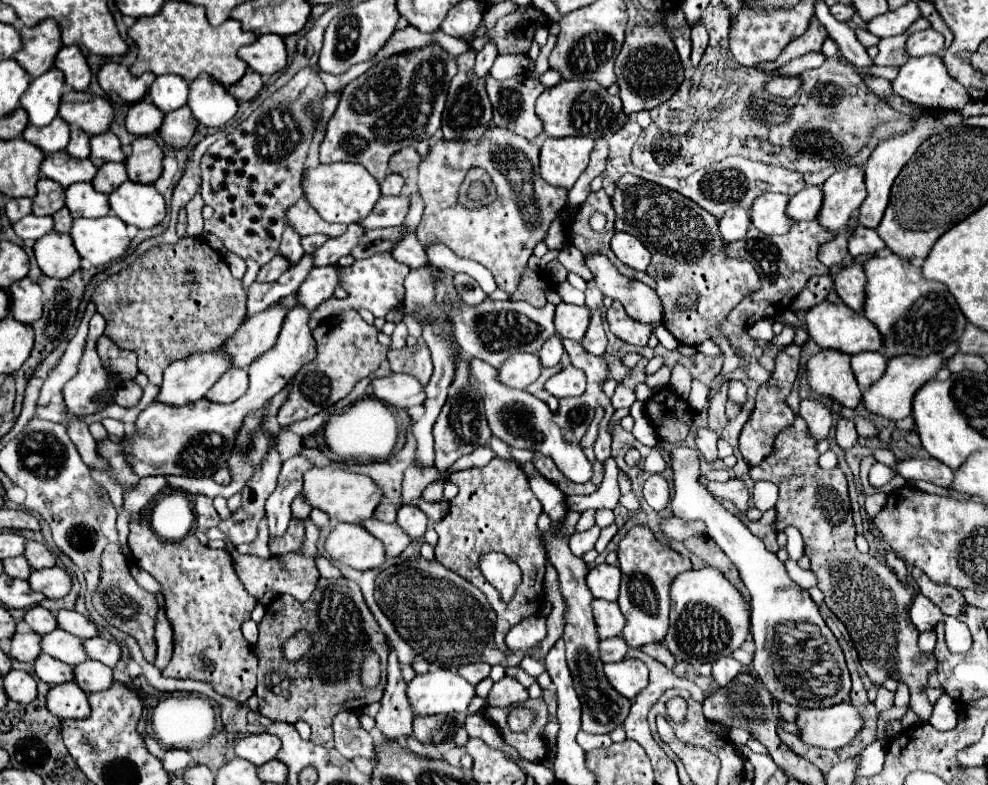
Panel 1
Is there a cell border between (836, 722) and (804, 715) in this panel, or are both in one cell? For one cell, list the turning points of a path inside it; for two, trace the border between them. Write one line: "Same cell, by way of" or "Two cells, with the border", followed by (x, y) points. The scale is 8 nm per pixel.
Same cell, by way of (820, 725)

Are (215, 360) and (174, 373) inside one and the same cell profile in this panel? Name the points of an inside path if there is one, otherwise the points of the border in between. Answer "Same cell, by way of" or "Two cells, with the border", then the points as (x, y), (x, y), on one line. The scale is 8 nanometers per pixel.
Same cell, by way of (194, 377)

